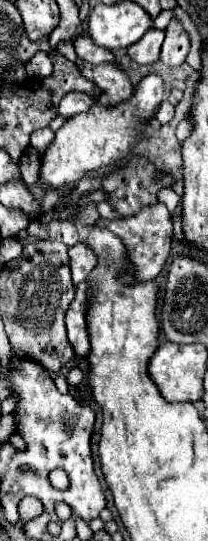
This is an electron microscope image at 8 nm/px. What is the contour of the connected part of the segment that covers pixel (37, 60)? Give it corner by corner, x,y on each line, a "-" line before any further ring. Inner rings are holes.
38,52
26,64
28,79
45,78
49,76
53,70
53,64
47,53

